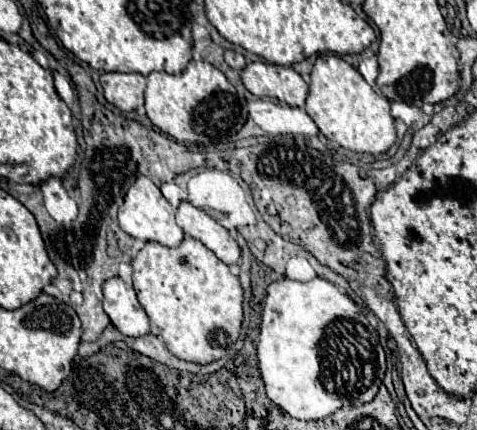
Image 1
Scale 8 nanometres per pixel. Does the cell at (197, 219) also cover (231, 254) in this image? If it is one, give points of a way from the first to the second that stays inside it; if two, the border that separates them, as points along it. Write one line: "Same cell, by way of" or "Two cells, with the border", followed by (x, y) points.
Same cell, by way of (228, 254)

